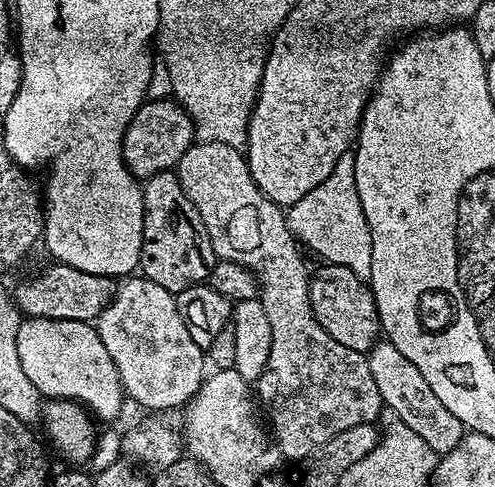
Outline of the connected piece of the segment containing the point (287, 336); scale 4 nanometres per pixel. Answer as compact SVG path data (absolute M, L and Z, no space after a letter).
M199 140L192 144L189 150L185 150L177 175L181 182L181 190L185 190L189 202L197 206L197 214L201 214L201 222L205 222L205 230L209 234L209 242L216 257L237 262L255 273L257 277L259 299L265 307L265 315L268 317L272 335L269 360L257 381L257 402L262 413L264 410L269 417L269 430L280 455L284 459L301 462L308 456L318 453L325 442L329 442L329 439L335 438L342 431L357 425L376 423L384 409L383 399L377 388L377 382L370 373L366 355L334 341L317 322L313 314L312 302L309 300L310 270L279 268L279 244L294 245L296 239L287 225L284 209L274 204L260 190L257 182L253 182L253 174L247 165L246 155L233 146L225 146L223 142Z

